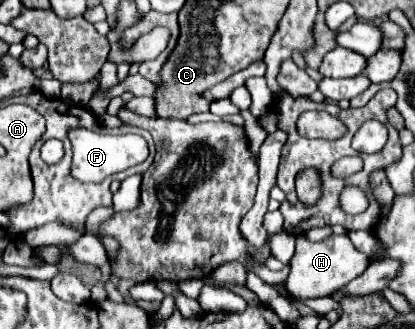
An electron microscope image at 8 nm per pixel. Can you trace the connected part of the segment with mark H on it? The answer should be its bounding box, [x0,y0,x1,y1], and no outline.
[286,236,370,300]

